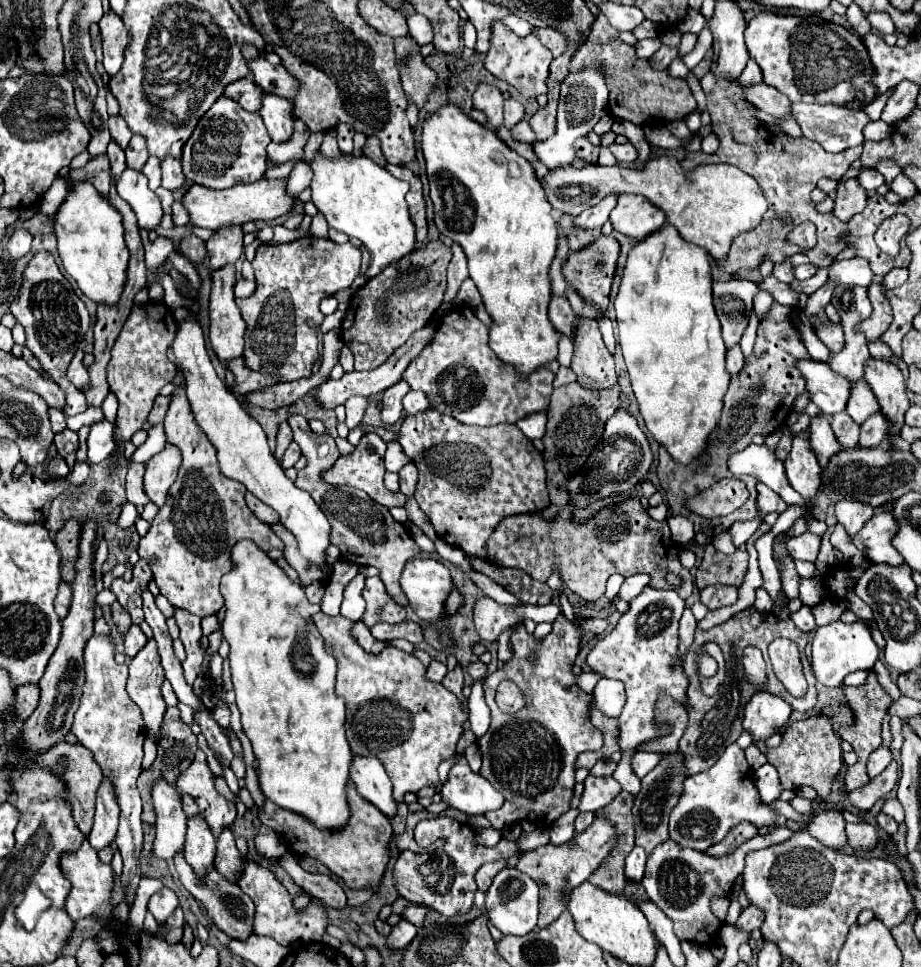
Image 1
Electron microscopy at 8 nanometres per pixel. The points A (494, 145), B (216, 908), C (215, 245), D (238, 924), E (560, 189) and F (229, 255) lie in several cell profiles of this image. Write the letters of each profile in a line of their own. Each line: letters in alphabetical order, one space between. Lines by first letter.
A
B D
C F
E

